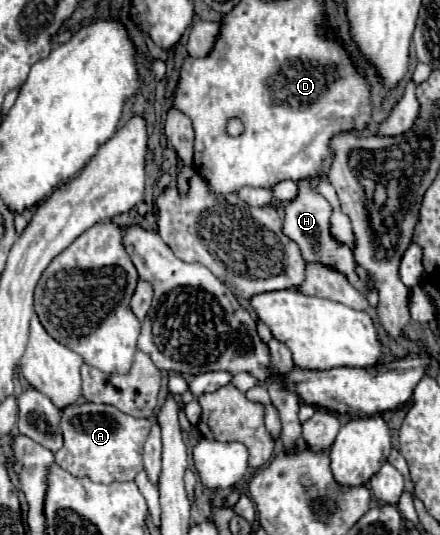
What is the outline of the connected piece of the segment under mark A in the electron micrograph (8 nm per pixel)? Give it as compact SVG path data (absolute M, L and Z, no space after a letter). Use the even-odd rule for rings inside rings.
M72 404L62 410L64 446L54 454L56 464L74 476L88 476L102 484L134 480L134 476L144 468L142 448L150 426L150 420L134 418L108 404Z

